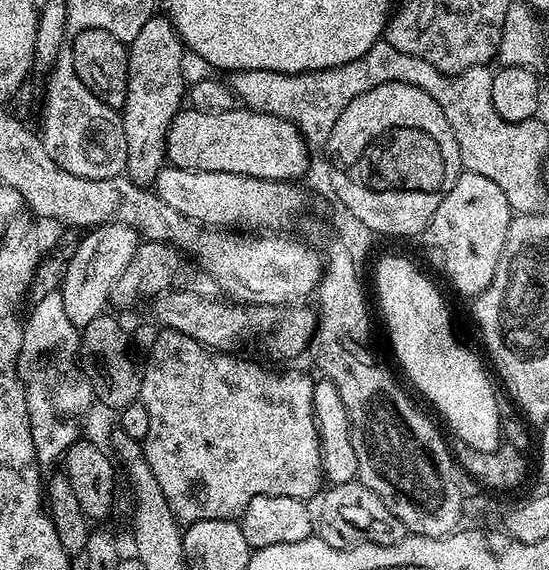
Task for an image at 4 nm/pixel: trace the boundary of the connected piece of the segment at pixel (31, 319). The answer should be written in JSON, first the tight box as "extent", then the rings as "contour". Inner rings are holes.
{"extent":[18,290,94,469],"contour":[[[61,290],[46,292],[25,318],[22,353],[18,369],[27,394],[36,460],[42,469],[59,462],[68,447],[81,438],[82,423],[94,405],[92,386],[82,377],[79,366],[79,328],[68,319]]]}

